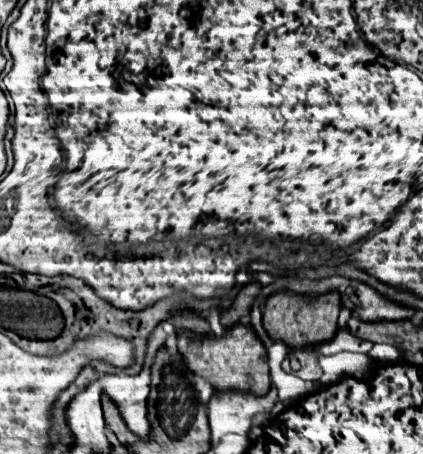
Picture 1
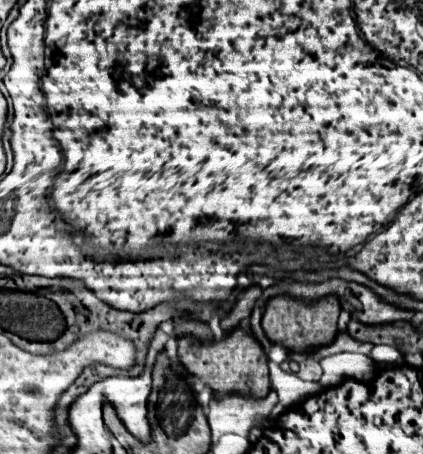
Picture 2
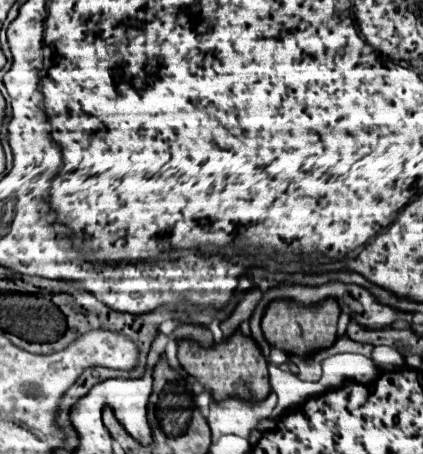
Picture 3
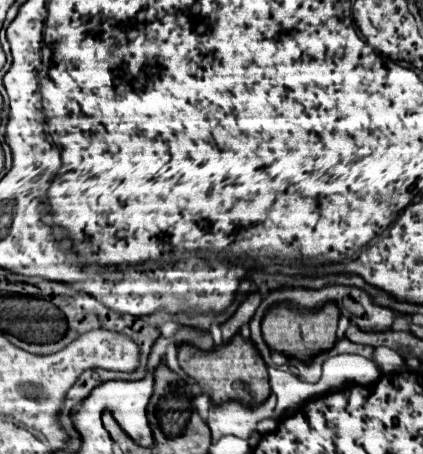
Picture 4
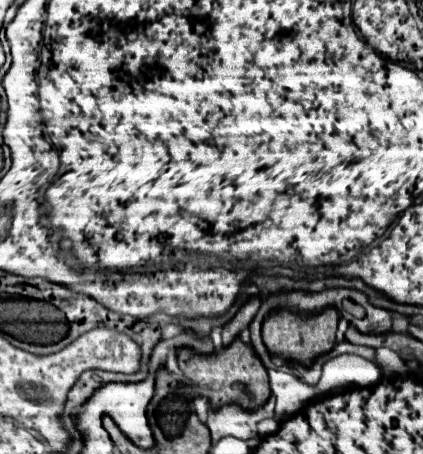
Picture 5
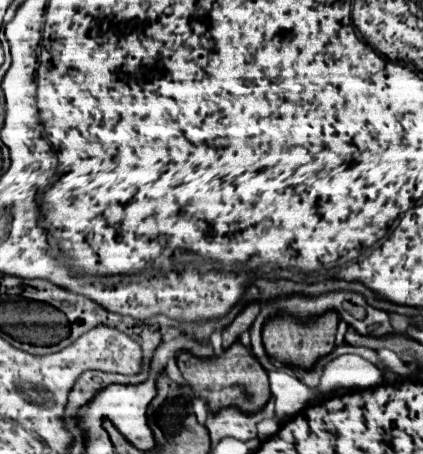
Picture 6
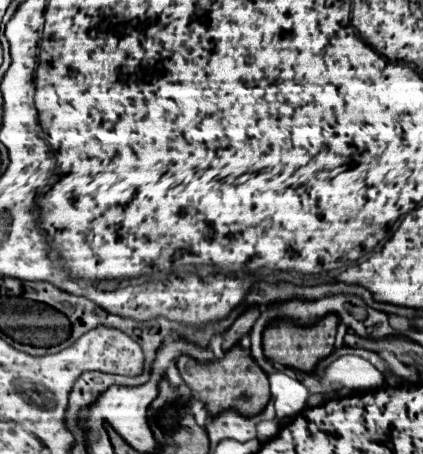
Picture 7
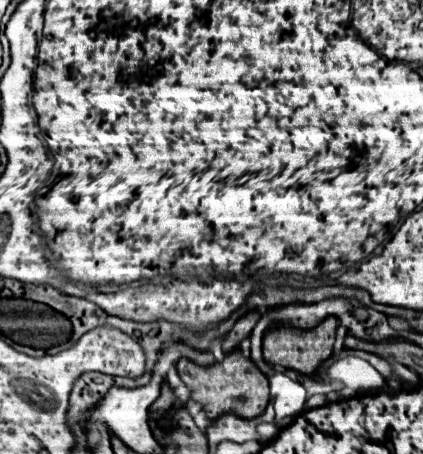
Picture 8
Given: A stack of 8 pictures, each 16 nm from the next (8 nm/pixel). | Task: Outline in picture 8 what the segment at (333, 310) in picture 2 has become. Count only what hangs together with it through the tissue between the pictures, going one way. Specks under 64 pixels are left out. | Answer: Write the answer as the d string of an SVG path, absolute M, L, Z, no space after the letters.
M326 318L320 326L308 332L294 330L294 328L270 330L264 338L264 360L272 366L282 366L286 370L296 370L306 376L316 376L316 370L320 368L320 364L332 356L336 328L338 328L336 318Z

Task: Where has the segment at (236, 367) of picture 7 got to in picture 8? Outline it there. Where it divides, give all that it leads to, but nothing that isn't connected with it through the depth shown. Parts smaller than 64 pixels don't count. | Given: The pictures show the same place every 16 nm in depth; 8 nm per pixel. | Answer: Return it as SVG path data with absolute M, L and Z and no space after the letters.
M240 350L228 354L222 364L212 364L208 368L200 368L186 358L182 358L176 368L178 368L182 382L190 390L190 398L202 406L202 410L210 422L214 422L216 418L220 418L224 414L234 414L234 416L252 420L252 418L264 414L264 410L268 406L268 380L254 366L252 360L242 356Z

